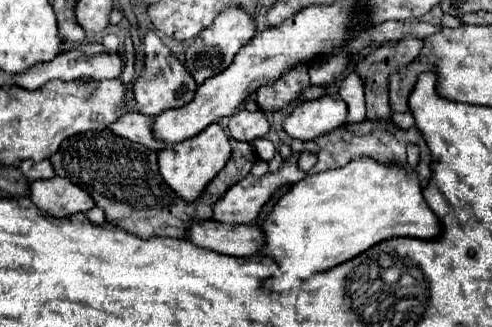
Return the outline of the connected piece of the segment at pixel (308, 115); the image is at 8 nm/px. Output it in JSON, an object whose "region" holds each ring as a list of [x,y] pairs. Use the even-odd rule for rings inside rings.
{"region":[[[327,94],[317,100],[301,102],[283,122],[285,132],[297,140],[315,140],[317,136],[347,122],[347,104],[339,94]]]}

